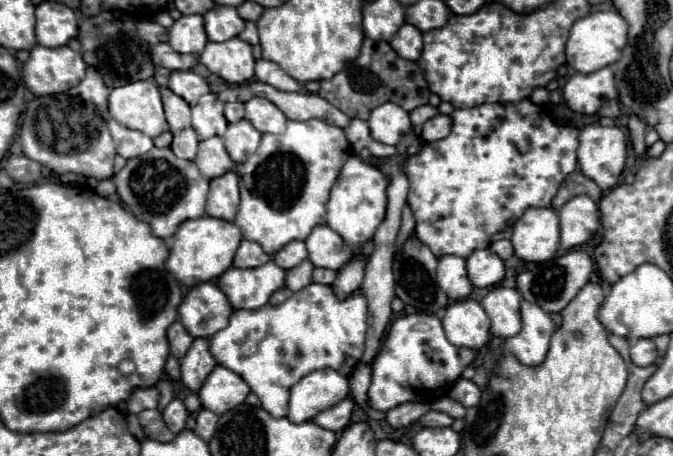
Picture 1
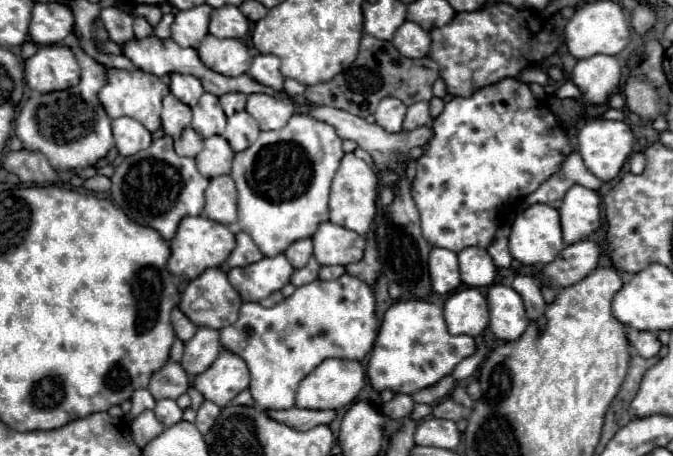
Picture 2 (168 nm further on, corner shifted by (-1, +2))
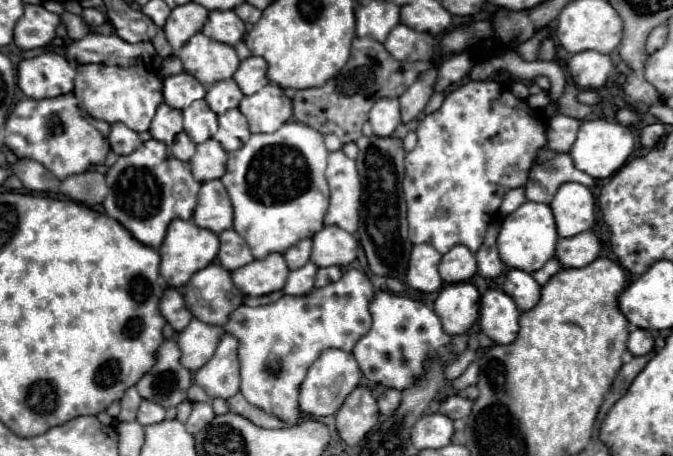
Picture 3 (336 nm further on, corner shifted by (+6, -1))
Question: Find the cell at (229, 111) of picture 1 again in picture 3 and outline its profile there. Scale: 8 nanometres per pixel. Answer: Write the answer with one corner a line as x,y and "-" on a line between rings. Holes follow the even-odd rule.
230,78
230,80
222,80
222,82
214,82
210,86
210,90
206,92
206,102
210,106
210,110
214,110
216,114
224,114
230,108
238,108
238,102
244,98
244,94
240,92
238,84

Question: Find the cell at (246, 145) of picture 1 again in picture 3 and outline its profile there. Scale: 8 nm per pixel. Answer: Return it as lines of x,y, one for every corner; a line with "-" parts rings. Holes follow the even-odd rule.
238,108
228,110
222,116
218,116
218,124
220,124
220,128
214,134
214,138
222,144
222,148
226,152
238,150
250,138
248,122
246,122
244,114

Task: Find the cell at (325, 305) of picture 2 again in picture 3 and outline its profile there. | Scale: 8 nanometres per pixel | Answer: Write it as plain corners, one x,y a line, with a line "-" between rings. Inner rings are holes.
348,268
338,282
330,282
320,290
314,288
306,296
282,296
280,300
266,306
250,308
242,304
238,310
234,310
224,330
234,334
240,342
240,348
238,348
240,378
242,378
240,392
244,394
244,398
252,406
258,406
260,410
266,410
268,414
274,414
276,418
286,422
286,426
298,424
300,418
306,416
298,406
298,392
300,392
300,384
306,378
308,368
320,356
320,352
328,348
342,348
346,352
354,348
358,338
362,338
366,330
370,330
368,304
372,296
374,296
374,286
370,278
356,268

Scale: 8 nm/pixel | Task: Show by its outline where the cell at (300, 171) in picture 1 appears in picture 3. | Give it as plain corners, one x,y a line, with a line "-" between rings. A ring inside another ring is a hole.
286,122
272,134
252,134
246,146
228,154
228,170
220,178
228,190
234,206
234,230
246,238
254,258
264,258
272,252
286,252
302,238
312,238
324,228
324,214
328,208
328,184
324,178
328,150
324,136
300,122

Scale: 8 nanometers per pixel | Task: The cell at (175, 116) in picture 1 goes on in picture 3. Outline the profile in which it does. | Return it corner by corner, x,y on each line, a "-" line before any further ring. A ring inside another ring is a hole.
160,104
156,110
156,116
152,118
152,124
150,124
152,138
164,142
166,146
172,146
174,136
178,132
182,132
182,112
174,110
166,104

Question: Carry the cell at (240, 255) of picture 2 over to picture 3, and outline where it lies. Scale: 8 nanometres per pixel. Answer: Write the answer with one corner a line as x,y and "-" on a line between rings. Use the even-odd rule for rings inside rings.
226,230
220,236
220,252
218,252
218,260
226,270
238,270
246,264
250,264
252,252
246,246
246,240
242,236
238,236
234,230

